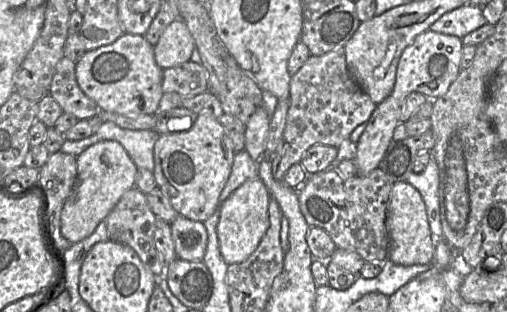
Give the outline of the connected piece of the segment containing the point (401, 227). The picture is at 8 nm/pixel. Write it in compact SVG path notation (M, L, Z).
M406 181L394 183L387 206L386 225L389 235L389 260L397 265L432 264L433 234L420 192Z

